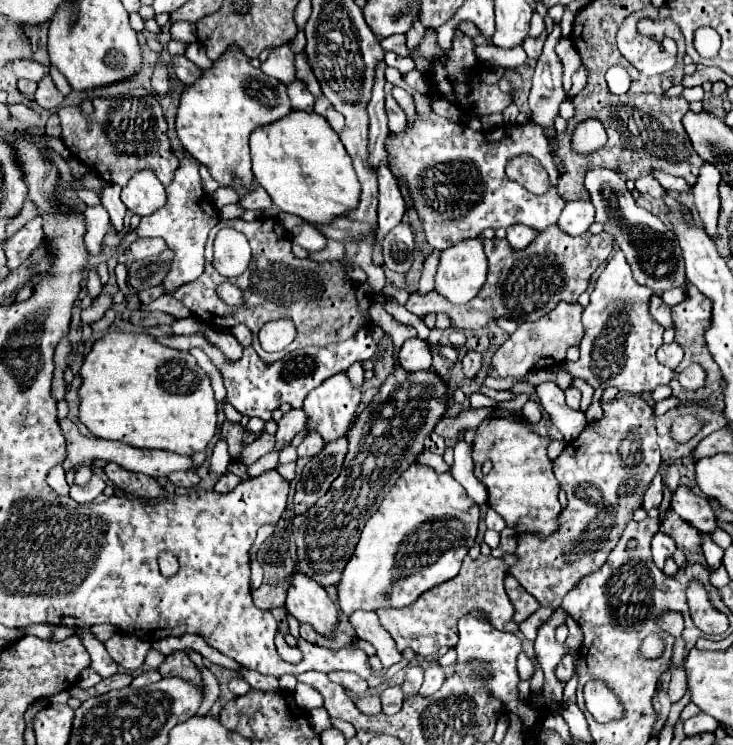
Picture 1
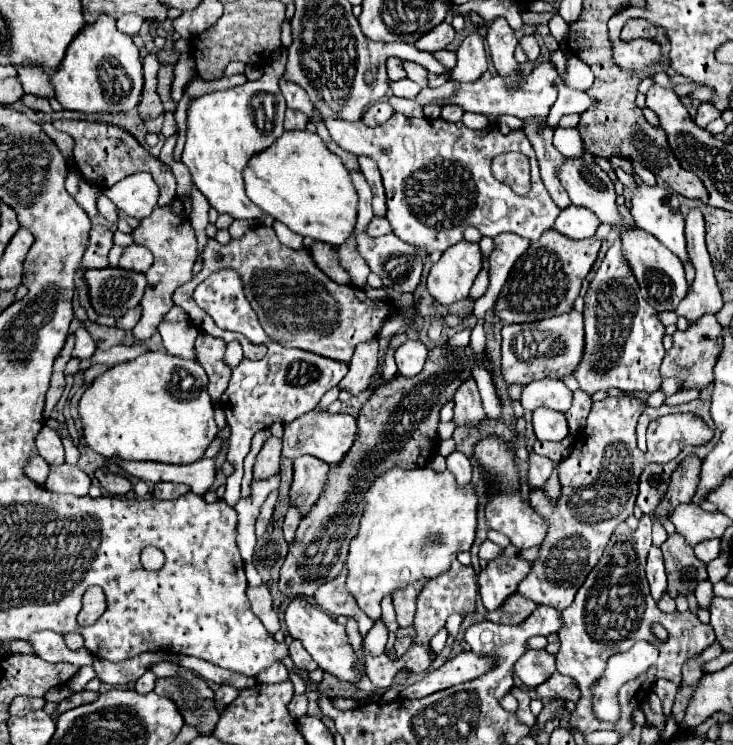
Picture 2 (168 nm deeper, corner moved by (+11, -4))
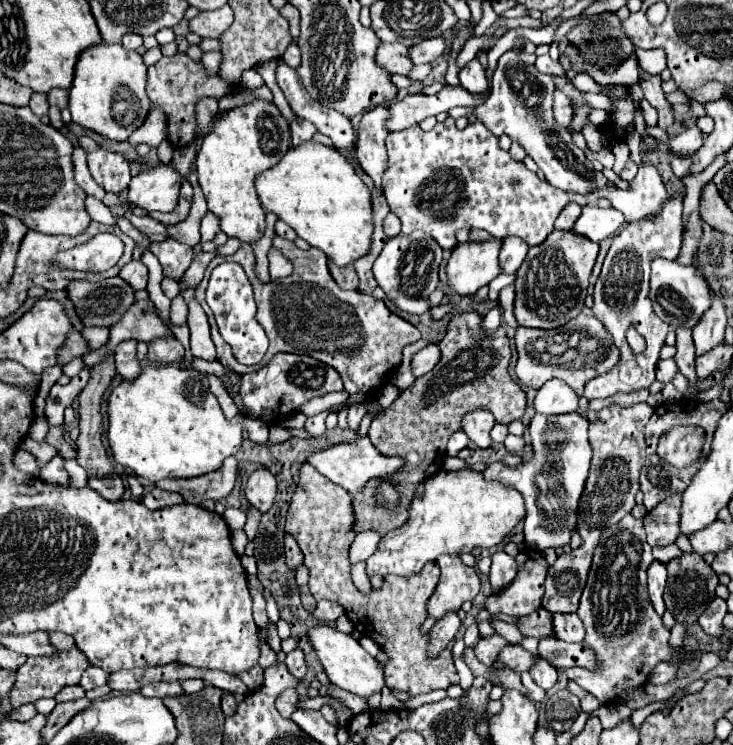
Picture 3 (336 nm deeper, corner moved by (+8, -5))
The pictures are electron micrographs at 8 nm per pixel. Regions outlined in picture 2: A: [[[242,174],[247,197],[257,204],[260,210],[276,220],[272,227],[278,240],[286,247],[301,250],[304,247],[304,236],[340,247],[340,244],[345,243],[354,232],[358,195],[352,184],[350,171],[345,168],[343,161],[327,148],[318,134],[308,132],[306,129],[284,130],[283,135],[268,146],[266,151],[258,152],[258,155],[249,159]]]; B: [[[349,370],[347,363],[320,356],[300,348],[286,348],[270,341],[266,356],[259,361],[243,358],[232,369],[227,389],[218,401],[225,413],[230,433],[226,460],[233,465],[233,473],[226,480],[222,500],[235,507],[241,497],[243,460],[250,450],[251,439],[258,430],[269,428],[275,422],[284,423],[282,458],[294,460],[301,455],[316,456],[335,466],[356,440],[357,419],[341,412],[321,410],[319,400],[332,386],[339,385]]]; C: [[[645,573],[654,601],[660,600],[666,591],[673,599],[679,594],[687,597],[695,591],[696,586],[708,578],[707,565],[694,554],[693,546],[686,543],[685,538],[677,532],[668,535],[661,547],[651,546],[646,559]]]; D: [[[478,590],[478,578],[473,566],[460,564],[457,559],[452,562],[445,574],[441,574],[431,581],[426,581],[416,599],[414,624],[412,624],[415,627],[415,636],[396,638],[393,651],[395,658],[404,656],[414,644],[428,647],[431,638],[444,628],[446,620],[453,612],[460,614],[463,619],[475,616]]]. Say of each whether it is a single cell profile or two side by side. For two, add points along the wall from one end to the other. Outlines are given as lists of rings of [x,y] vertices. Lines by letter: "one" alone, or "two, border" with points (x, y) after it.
A: two, border (276, 221), (281, 221), (302, 237)
B: two, border (316, 406), (300, 415), (284, 423)
C: two, border (660, 547), (667, 578), (666, 590)
D: one

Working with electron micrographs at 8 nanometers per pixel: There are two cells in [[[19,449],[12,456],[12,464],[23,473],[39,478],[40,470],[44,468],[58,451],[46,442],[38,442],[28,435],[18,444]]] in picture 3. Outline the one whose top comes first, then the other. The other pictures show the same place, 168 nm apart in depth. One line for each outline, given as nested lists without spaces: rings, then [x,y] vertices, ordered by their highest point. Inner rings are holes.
[[[28,435],[20,441],[18,444],[19,449],[23,449],[23,451],[27,451],[34,456],[36,459],[36,463],[38,463],[39,470],[42,470],[55,455],[58,455],[58,451],[49,445],[46,442],[38,442],[31,439]]]
[[[17,449],[12,456],[12,464],[14,467],[23,473],[33,476],[34,479],[39,478],[40,470],[38,463],[31,453],[23,451],[23,449]]]

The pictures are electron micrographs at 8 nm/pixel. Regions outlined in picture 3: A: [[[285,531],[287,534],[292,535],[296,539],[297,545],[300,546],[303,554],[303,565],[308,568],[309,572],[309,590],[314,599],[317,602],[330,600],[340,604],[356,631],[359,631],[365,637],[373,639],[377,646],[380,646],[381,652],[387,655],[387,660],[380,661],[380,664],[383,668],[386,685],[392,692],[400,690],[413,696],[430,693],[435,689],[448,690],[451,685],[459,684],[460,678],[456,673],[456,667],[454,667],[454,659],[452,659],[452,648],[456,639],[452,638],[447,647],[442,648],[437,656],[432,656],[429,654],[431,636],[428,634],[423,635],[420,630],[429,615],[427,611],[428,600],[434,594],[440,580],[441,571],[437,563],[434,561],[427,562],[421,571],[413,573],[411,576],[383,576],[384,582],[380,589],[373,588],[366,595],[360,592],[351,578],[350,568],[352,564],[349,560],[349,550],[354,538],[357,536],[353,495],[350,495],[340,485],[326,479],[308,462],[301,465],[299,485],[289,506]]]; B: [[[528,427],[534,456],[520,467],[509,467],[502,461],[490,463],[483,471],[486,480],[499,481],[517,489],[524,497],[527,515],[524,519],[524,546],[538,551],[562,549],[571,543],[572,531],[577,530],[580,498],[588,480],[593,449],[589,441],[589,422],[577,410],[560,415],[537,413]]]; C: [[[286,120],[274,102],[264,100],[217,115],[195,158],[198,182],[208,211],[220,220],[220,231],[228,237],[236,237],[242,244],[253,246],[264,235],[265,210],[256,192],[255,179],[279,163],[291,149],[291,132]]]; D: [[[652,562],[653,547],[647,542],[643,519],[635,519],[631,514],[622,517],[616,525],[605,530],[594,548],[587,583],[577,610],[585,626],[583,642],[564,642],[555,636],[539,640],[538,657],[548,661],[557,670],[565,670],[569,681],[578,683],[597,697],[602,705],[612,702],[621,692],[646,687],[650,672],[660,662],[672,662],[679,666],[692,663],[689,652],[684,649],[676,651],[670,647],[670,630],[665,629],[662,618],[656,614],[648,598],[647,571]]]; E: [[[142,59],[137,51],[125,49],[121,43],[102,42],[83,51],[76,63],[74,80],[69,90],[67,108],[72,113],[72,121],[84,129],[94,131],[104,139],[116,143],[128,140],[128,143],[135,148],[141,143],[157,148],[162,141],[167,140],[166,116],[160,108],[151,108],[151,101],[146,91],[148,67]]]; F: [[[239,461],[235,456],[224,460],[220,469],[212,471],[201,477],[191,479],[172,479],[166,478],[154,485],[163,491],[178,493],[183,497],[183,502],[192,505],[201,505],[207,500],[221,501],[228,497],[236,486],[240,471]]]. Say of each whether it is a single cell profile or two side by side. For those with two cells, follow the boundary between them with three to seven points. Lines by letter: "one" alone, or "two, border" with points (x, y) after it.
A: one
B: one
C: one
D: two, border (582, 642), (595, 653), (596, 667), (589, 669), (571, 666), (565, 670)
E: two, border (151, 108), (143, 123), (126, 139)
F: one

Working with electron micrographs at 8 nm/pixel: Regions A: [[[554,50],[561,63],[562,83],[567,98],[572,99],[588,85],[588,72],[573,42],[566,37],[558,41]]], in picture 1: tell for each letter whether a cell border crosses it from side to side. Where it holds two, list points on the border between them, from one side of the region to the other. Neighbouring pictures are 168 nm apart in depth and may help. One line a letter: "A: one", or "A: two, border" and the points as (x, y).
A: two, border (582, 65), (571, 76), (572, 82), (569, 90), (566, 92)

